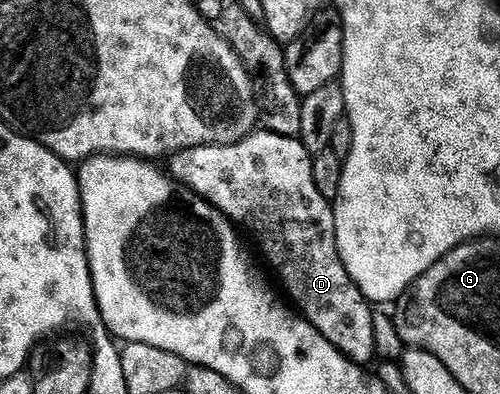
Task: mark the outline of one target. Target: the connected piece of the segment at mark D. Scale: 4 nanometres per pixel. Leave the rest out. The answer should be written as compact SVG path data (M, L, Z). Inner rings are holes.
M255 130L250 135L245 136L240 142L235 144L213 144L212 146L204 146L203 148L189 148L183 152L175 152L172 159L169 161L169 171L172 173L173 179L179 185L185 186L189 191L195 192L197 196L207 200L213 204L215 208L220 209L228 219L233 220L235 225L247 228L254 235L256 243L262 247L262 252L266 255L266 260L270 263L272 271L278 275L278 280L282 283L281 291L287 292L290 295L289 303L307 320L310 325L316 330L320 330L320 334L324 334L324 338L328 338L328 342L332 342L332 346L336 346L336 350L340 350L354 364L370 366L373 360L376 360L374 351L374 313L369 300L364 293L356 286L356 282L352 282L352 278L348 274L348 270L344 266L344 262L340 258L340 250L336 246L336 222L334 221L334 209L331 201L326 200L323 194L316 186L316 160L308 149L302 144L302 141L297 136L281 136L273 130Z

